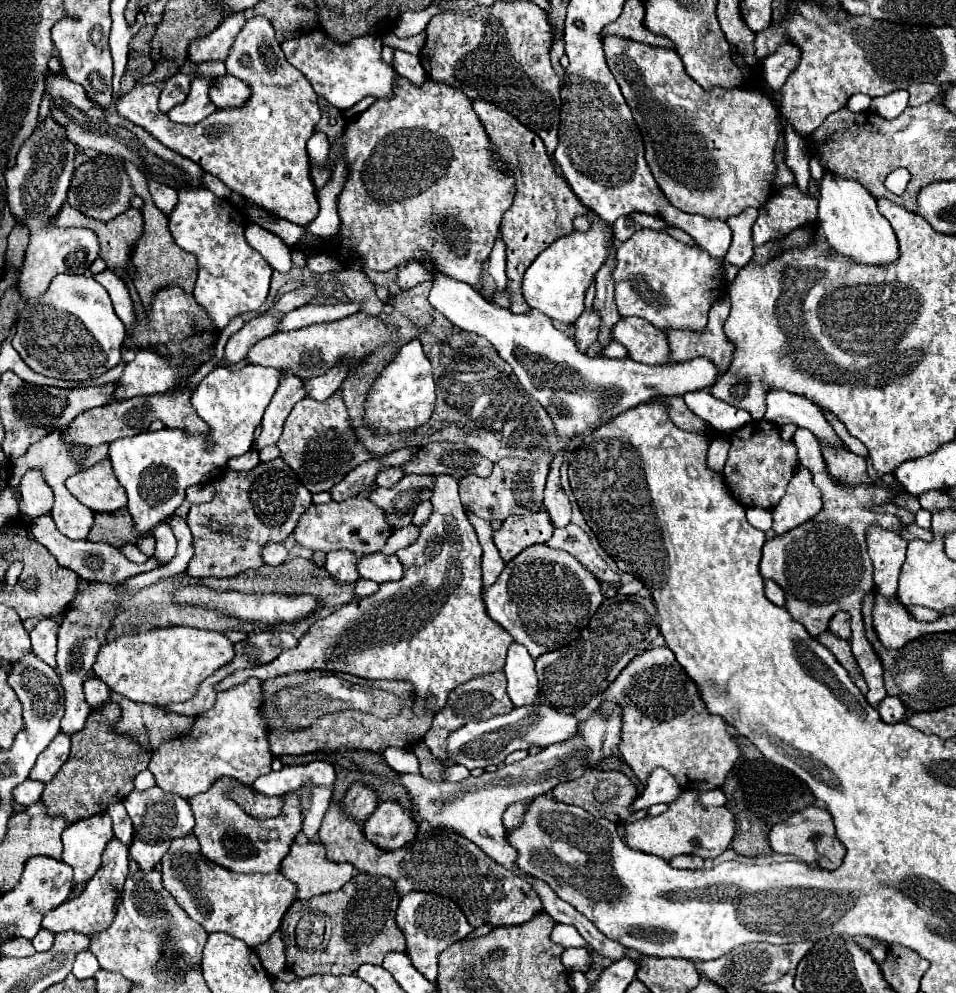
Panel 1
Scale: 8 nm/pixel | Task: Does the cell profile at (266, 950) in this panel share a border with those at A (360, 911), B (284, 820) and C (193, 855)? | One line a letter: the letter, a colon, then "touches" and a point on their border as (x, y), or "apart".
A: touches (284, 948)
B: apart
C: touches (267, 939)

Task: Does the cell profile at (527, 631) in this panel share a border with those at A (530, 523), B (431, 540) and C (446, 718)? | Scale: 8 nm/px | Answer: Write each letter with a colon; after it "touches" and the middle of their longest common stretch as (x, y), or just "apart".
A: touches (523, 550)
B: touches (493, 619)
C: apart

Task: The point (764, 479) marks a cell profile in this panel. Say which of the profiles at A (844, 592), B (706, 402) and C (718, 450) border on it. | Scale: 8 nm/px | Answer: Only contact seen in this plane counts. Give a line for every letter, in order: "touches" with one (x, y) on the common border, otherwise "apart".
A: touches (796, 451)
B: touches (739, 427)
C: touches (726, 454)

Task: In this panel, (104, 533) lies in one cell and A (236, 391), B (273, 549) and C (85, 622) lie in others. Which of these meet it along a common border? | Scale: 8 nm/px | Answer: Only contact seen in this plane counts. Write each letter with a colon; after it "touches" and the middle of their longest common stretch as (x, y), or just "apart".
A: touches (133, 521)
B: apart
C: apart

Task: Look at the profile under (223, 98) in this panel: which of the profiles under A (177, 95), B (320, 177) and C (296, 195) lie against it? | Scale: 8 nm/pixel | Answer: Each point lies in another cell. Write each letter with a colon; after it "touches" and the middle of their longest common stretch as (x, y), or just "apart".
A: apart
B: apart
C: touches (245, 84)

